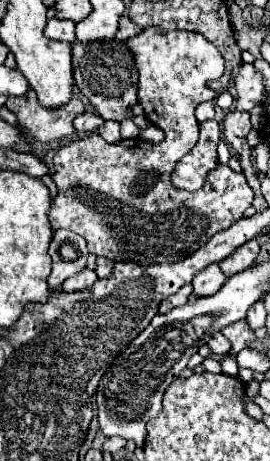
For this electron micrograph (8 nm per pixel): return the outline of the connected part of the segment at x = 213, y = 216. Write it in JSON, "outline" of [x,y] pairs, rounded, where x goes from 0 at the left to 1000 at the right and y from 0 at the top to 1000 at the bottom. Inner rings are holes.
{"outline":[[[544,61],[522,74],[478,82],[470,100],[500,117],[507,148],[515,148],[515,226],[537,239],[567,239],[567,269],[581,278],[604,278],[611,304],[589,312],[559,312],[537,308],[530,299],[493,299],[493,304],[441,304],[433,312],[396,312],[367,291],[344,286],[293,304],[263,304],[233,312],[196,343],[196,360],[204,360],[196,395],[211,399],[219,421],[181,451],[181,482],[196,499],[241,495],[307,512],[322,521],[322,538],[337,551],[396,555],[419,568],[500,564],[530,577],[589,573],[589,568],[663,568],[685,555],[715,551],[737,538],[737,529],[774,525],[774,516],[796,503],[841,499],[856,486],[893,477],[900,460],[941,434],[941,416],[915,399],[904,377],[863,373],[833,356],[804,356],[774,373],[774,386],[759,386],[759,403],[744,412],[722,416],[656,412],[633,399],[641,360],[730,312],[737,265],[722,256],[722,234],[744,221],[789,217],[796,200],[767,187],[767,178],[819,169],[826,126],[767,82],[722,69],[581,74],[567,61]],[[522,512],[567,521],[522,529],[515,521]]]}

